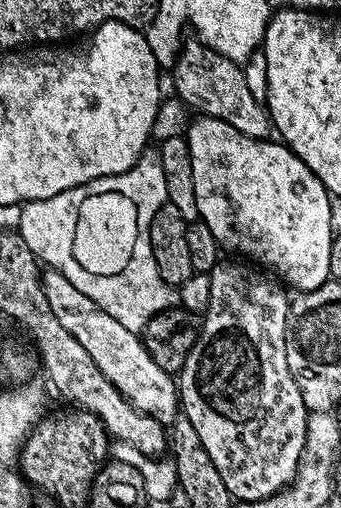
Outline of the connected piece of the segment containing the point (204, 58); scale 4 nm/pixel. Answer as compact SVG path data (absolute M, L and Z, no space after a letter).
M198 38L188 39L181 49L172 67L174 88L177 99L187 109L203 116L220 118L228 126L236 126L240 134L251 136L253 140L265 140L271 135L272 125L263 101L257 100L248 91L243 65L226 56L221 56Z

